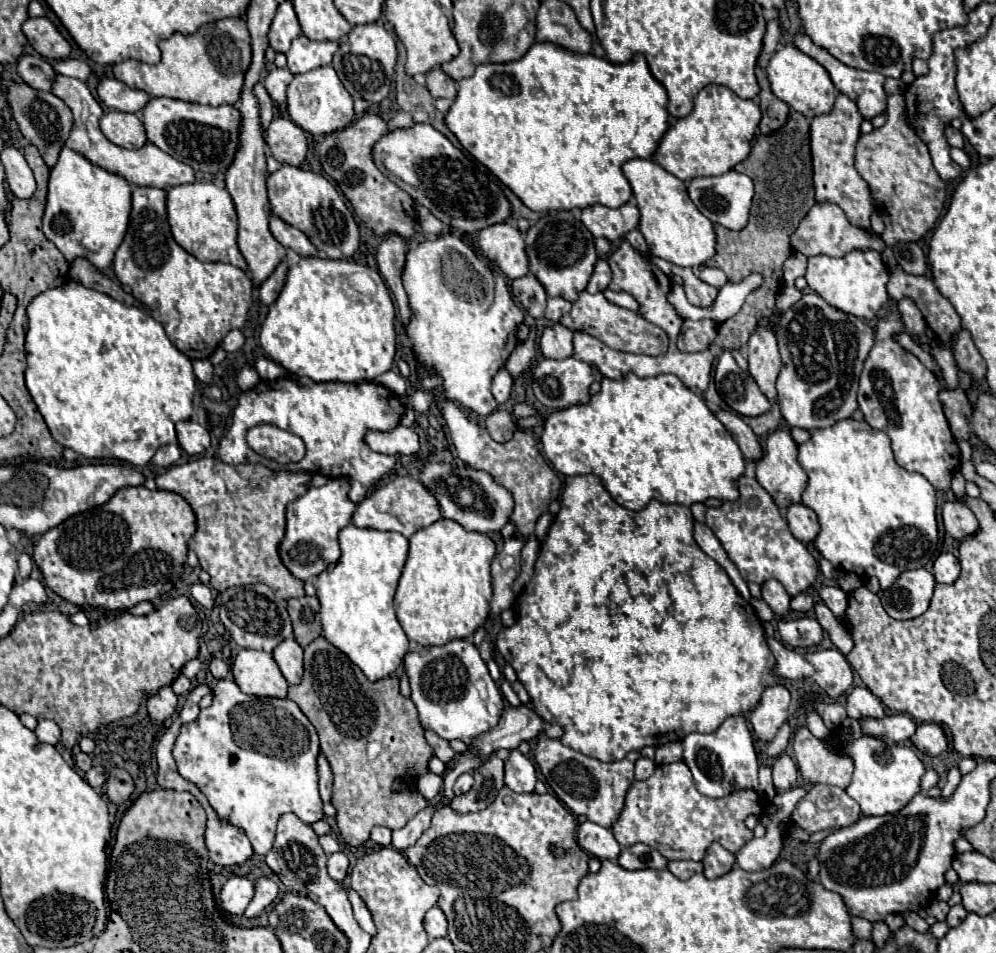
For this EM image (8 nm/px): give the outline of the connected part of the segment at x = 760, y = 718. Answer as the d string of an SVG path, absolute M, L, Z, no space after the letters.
M773 684L763 690L761 700L755 710L751 710L751 724L759 740L771 742L781 728L781 724L789 718L791 696L783 684Z

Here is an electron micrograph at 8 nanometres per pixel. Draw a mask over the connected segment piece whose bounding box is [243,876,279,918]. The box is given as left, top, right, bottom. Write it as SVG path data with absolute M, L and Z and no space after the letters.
M267 876L259 879L259 882L255 884L255 896L251 898L251 904L247 906L245 910L245 918L257 918L265 908L267 904L271 904L279 894L279 888L273 880Z

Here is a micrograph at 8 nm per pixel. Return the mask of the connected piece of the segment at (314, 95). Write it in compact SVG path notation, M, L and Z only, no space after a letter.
M331 66L315 68L293 78L293 82L287 86L287 114L297 126L301 126L309 134L333 134L339 128L351 124L355 116L353 98L343 88L337 72Z

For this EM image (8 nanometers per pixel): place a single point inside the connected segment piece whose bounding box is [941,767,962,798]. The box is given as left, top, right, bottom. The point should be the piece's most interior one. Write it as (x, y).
(953, 778)

